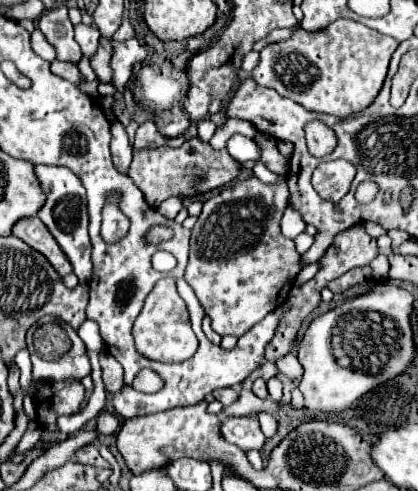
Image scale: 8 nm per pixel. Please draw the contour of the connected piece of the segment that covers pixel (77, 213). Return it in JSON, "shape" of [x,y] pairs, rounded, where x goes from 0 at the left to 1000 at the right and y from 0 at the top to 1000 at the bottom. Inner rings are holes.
{"shape":[[[89,336],[84,352],[98,369],[108,397],[112,397],[112,409],[98,422],[98,430],[89,434],[89,442],[117,462],[132,491],[160,515],[165,532],[175,536],[175,556],[189,564],[189,576],[208,576],[218,568],[218,495],[213,495],[213,479],[208,479],[213,442],[208,442],[203,385],[199,385],[189,360],[179,360],[179,352],[160,340]]]}

